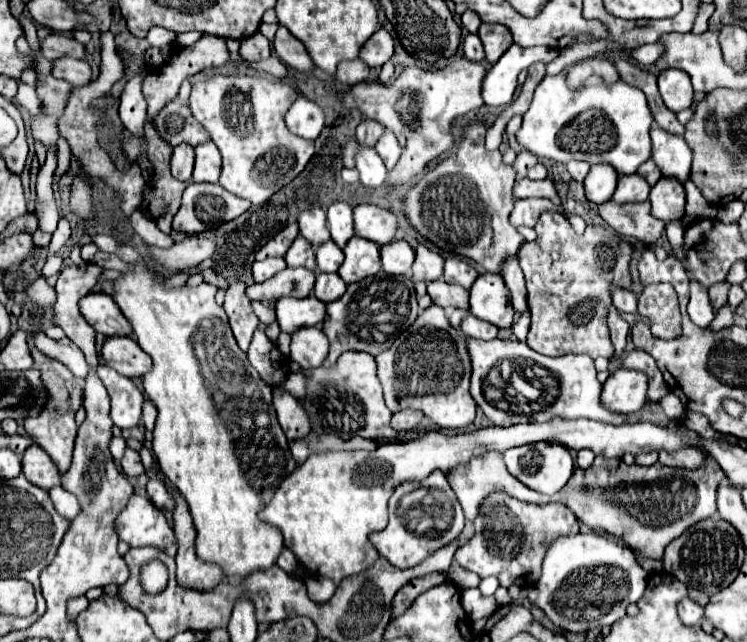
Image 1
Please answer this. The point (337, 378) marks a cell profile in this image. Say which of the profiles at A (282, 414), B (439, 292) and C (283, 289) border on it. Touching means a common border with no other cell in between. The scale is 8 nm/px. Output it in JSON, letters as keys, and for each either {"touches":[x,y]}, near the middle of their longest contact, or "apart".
{"A":{"touches":[306,413]},"B":"apart","C":"apart"}

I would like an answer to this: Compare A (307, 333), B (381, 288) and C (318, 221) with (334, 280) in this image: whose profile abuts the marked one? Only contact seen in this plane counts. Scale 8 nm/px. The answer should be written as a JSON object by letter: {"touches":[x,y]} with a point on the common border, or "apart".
{"A":"apart","B":{"touches":[339,297]},"C":"apart"}

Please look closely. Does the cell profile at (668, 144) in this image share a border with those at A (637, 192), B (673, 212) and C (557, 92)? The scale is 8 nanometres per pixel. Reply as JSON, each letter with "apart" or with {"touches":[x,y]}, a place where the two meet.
{"A":"apart","B":{"touches":[673,177]},"C":{"touches":[650,140]}}

